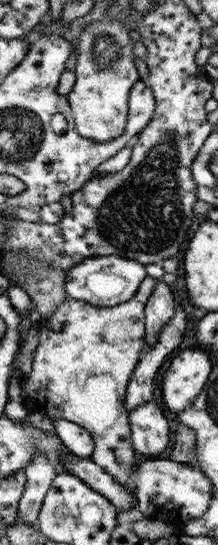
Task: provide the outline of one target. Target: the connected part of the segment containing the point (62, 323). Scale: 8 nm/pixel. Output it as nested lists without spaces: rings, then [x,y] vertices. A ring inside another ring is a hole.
[[[147,276],[133,299],[114,307],[100,307],[68,297],[51,318],[39,319],[34,324],[39,331],[39,346],[33,356],[31,373],[25,378],[23,394],[28,411],[45,412],[51,419],[63,418],[88,430],[94,440],[92,461],[119,484],[123,484],[131,494],[137,488],[134,466],[138,462],[138,455],[134,449],[126,409],[126,388],[143,356],[146,344],[146,302],[153,295],[157,284],[157,279]]]

